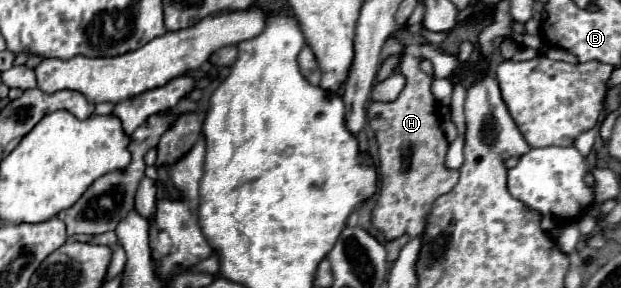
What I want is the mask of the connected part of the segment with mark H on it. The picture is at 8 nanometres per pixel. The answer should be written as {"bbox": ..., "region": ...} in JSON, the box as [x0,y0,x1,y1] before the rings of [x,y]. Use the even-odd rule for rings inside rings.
{"bbox":[368,56,458,240],"region":[[[390,56],[390,70],[386,74],[378,74],[378,80],[384,80],[392,74],[396,66],[406,74],[408,84],[402,94],[390,102],[372,102],[368,110],[370,126],[374,128],[378,140],[378,156],[380,156],[380,194],[376,206],[372,210],[372,226],[376,212],[376,226],[382,230],[386,240],[394,240],[402,234],[420,236],[424,226],[424,216],[428,214],[434,198],[452,190],[458,182],[458,170],[450,170],[444,164],[444,156],[448,152],[448,140],[440,128],[440,110],[438,102],[432,96],[432,76],[422,72],[418,66],[418,58]]]}

